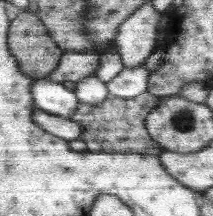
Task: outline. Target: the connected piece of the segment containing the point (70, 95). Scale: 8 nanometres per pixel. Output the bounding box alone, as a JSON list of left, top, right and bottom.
[30,78,81,119]

